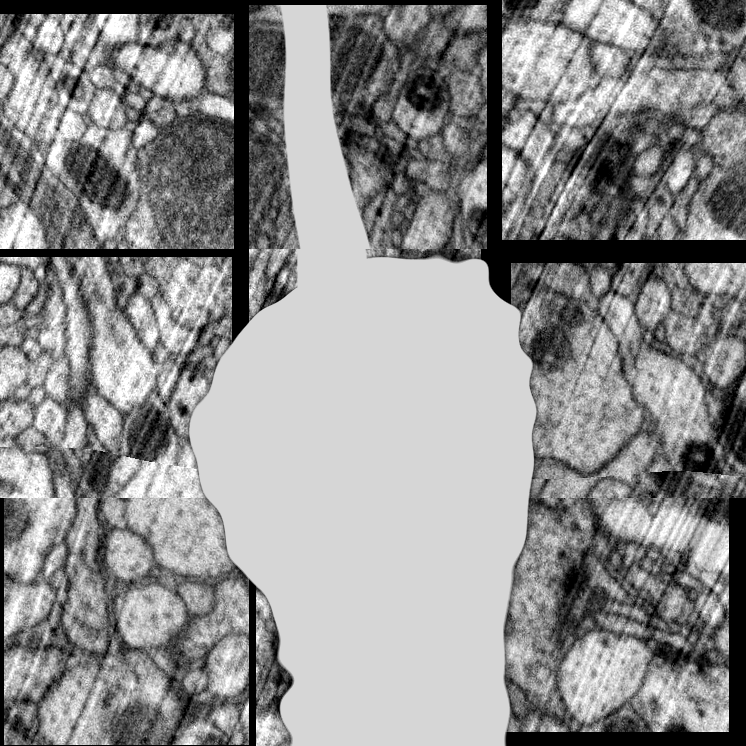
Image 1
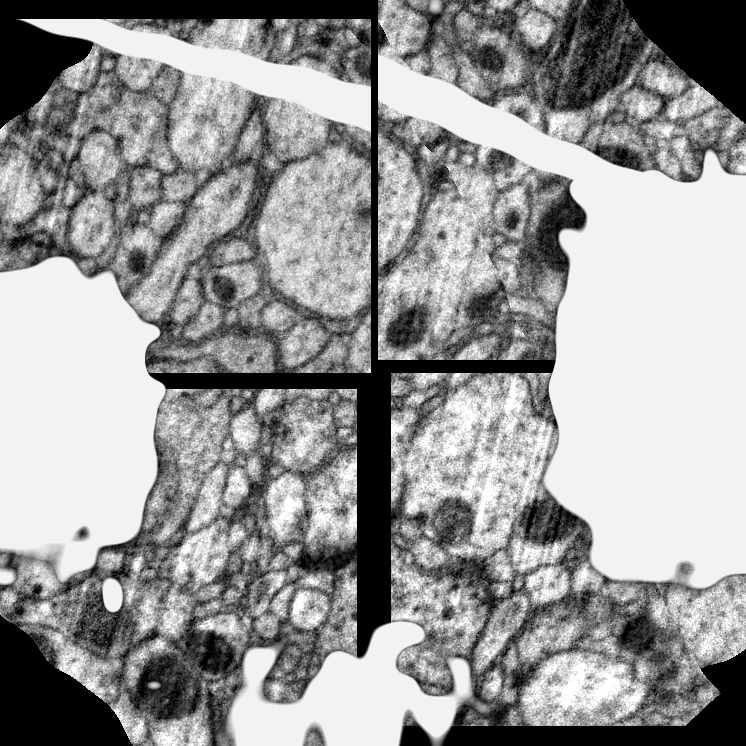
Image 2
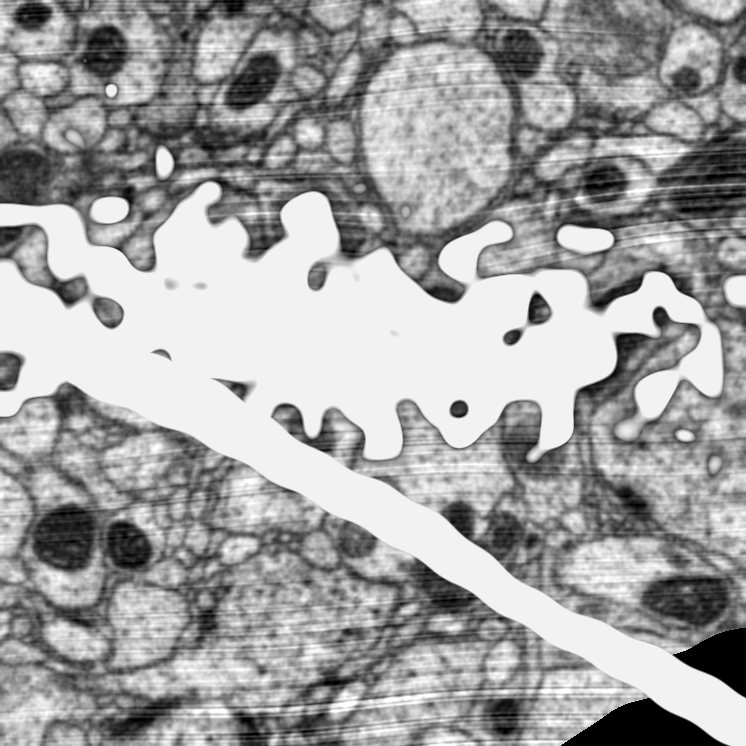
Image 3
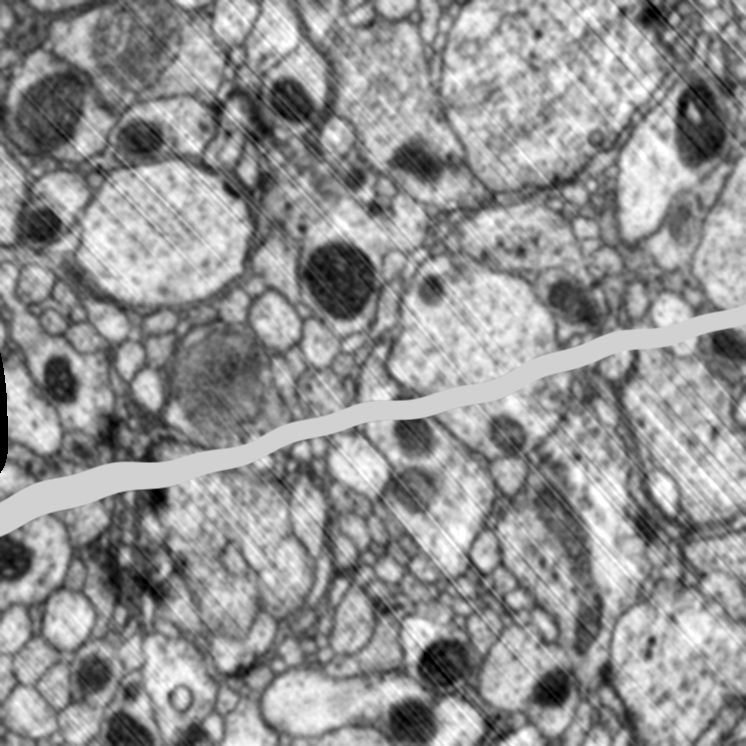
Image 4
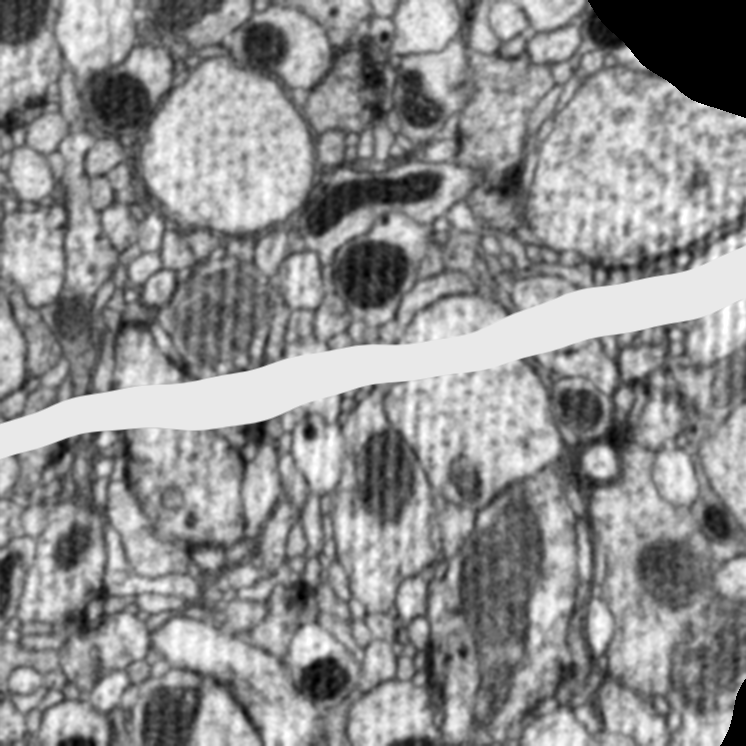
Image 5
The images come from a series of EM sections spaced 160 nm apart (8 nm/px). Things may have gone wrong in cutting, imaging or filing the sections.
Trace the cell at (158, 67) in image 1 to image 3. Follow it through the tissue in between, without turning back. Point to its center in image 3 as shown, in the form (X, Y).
(62, 556)

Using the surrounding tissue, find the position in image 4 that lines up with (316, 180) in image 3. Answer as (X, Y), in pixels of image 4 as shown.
(182, 364)

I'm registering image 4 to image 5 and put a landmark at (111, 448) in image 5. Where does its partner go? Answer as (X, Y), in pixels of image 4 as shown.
(159, 551)

